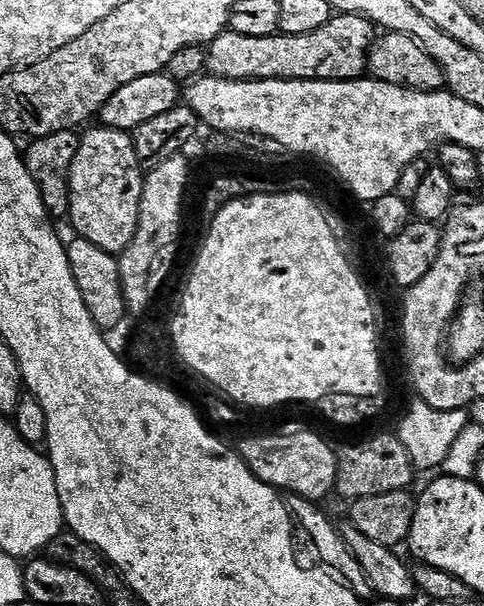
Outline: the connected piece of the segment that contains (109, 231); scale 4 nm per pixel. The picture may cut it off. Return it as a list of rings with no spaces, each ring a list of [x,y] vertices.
[[[98,129],[89,131],[87,135],[84,133],[79,139],[77,160],[73,160],[71,169],[69,222],[75,225],[74,233],[78,237],[89,240],[89,244],[97,244],[97,248],[118,256],[129,248],[129,244],[139,228],[145,171],[137,160],[134,137],[128,131]]]

